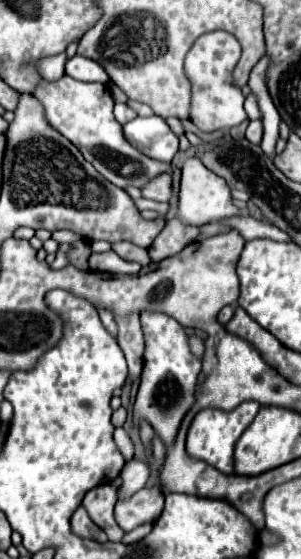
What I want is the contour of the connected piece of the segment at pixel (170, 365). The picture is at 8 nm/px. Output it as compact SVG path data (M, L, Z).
M144 311L140 315L140 323L146 339L146 351L144 351L142 381L132 409L134 427L140 429L140 421L142 419L148 421L156 431L156 435L160 437L160 441L166 447L170 447L178 435L184 415L196 401L200 361L190 353L186 331L174 317L158 311Z

